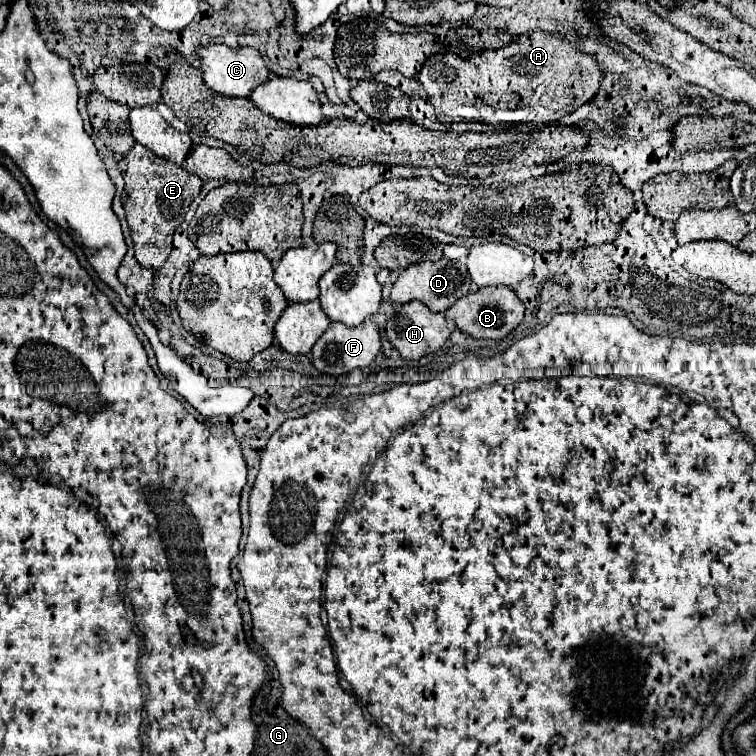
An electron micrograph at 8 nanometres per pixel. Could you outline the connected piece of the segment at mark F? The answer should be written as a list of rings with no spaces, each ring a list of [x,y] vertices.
[[[364,321],[356,327],[348,327],[344,323],[330,323],[330,327],[312,347],[312,365],[322,375],[340,377],[340,375],[348,375],[354,369],[368,367],[378,353],[380,353],[380,333],[376,323]]]

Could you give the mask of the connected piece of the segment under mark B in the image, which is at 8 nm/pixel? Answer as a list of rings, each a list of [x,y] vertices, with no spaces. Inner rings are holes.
[[[482,287],[458,299],[448,311],[446,317],[456,323],[456,329],[474,337],[474,339],[504,339],[512,329],[516,329],[524,319],[524,305],[510,287]]]

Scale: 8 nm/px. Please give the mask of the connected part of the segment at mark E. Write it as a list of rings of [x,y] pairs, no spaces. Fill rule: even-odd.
[[[136,143],[124,159],[118,163],[118,169],[124,177],[122,205],[126,211],[126,221],[132,231],[136,259],[146,269],[160,269],[172,249],[172,235],[176,227],[184,221],[184,215],[190,203],[198,197],[202,181],[196,175],[190,175],[180,165],[158,159],[150,149]]]

